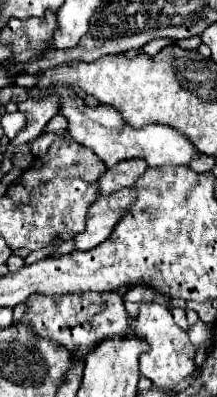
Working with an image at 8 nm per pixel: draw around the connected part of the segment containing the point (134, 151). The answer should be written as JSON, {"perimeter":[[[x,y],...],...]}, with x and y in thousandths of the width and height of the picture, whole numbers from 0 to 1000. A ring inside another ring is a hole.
{"perimeter":[[[157,219],[147,244],[194,244],[194,239],[249,234],[249,229],[286,239],[276,285],[313,300],[313,340],[341,355],[359,355],[369,365],[424,375],[488,411],[488,421],[516,421],[553,406],[618,401],[618,395],[664,401],[691,421],[747,421],[747,416],[876,421],[876,411],[922,395],[922,385],[912,385],[912,375],[894,375],[885,355],[866,355],[848,335],[820,335],[783,315],[664,315],[654,325],[618,325],[608,315],[581,315],[581,305],[562,305],[562,285],[544,285],[544,275],[525,275],[516,264],[461,259],[442,270],[406,270],[387,259],[387,249],[341,239],[332,224],[249,219],[221,229],[184,229]]]}

